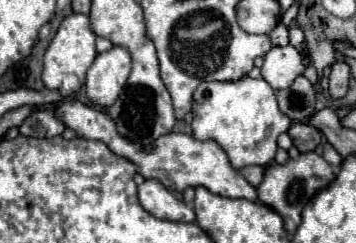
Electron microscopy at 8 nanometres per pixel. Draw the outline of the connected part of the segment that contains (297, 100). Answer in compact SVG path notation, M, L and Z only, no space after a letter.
M300 75L288 87L278 91L278 105L292 121L304 121L314 113L314 87L312 83Z

